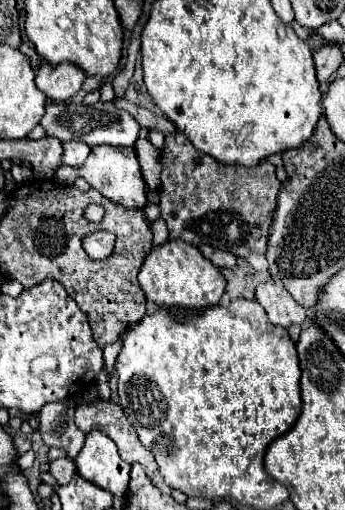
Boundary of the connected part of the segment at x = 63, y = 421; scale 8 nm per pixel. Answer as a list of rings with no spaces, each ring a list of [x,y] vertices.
[[[66,398],[60,402],[44,404],[40,410],[40,428],[42,440],[46,446],[62,448],[70,458],[76,458],[76,452],[84,446],[86,434],[74,424],[74,410],[78,402]]]

